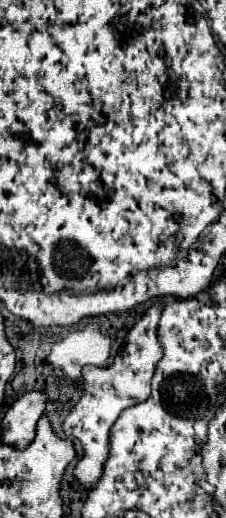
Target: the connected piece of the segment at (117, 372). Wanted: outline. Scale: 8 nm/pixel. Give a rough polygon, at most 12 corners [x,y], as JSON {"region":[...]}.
{"region":[[154,304],[134,324],[108,368],[84,368],[84,392],[64,432],[84,458],[74,476],[102,476],[110,428],[150,398],[162,360]]}

